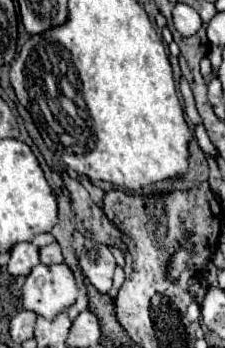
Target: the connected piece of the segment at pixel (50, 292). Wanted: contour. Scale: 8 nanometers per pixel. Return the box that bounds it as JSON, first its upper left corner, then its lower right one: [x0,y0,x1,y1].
[22,264,78,318]

